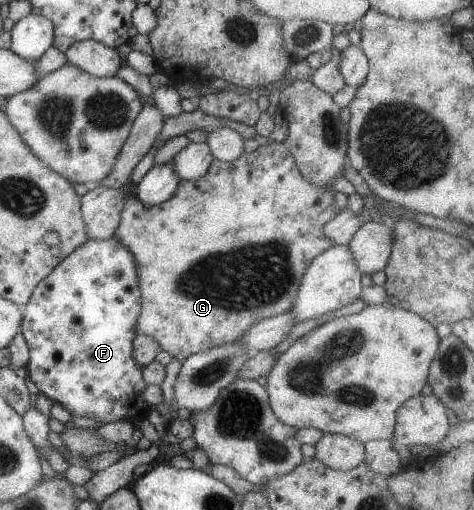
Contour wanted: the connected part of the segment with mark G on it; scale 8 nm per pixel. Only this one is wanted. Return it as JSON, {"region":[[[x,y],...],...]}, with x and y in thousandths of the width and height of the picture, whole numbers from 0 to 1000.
{"region":[[[591,271],[572,284],[546,286],[538,296],[515,296],[489,318],[449,312],[426,345],[414,353],[378,353],[369,378],[354,392],[310,406],[310,410],[304,410],[302,400],[274,378],[276,365],[281,363],[270,355],[255,369],[262,378],[262,396],[241,463],[274,492],[287,520],[297,598],[281,649],[285,657],[302,655],[327,665],[340,686],[352,688],[382,712],[395,704],[395,698],[411,690],[437,688],[504,665],[511,653],[540,629],[605,612],[616,602],[616,588],[624,582],[643,525],[667,500],[700,480],[696,469],[684,463],[679,445],[713,420],[713,410],[703,398],[703,375],[686,365],[667,365],[641,349],[631,339],[608,288]]]}

